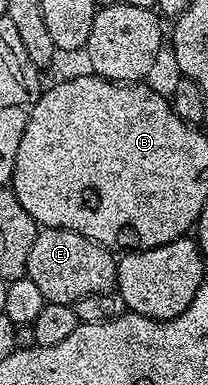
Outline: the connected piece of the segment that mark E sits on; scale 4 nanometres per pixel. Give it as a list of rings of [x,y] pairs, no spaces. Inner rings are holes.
[[[55,226],[39,229],[36,241],[32,244],[32,253],[28,256],[26,277],[32,279],[44,296],[44,300],[52,304],[68,304],[73,306],[80,296],[92,296],[96,292],[115,289],[118,281],[118,258],[115,251],[93,242],[88,236],[71,230],[61,230]]]

